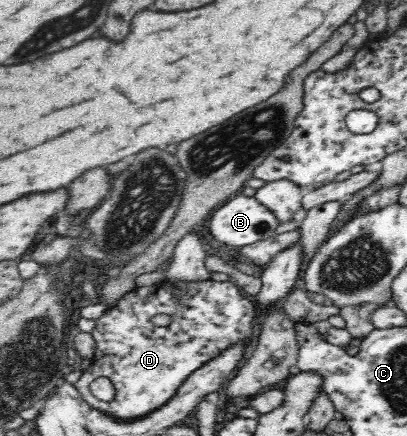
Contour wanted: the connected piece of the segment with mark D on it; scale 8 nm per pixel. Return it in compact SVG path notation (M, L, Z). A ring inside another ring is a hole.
M212 279L199 281L162 281L152 286L139 286L124 294L107 311L94 320L96 326L89 333L96 343L96 350L89 359L90 366L82 370L75 387L81 397L94 410L100 410L116 417L116 419L135 419L147 415L167 402L170 397L184 384L184 381L198 368L206 366L214 360L238 346L246 344L244 354L249 355L257 335L258 310L254 298L242 292L234 280L218 282ZM156 313L168 314L173 322L166 328L155 328L149 319ZM96 378L108 378L116 389L115 399L104 402L90 393L91 382Z

